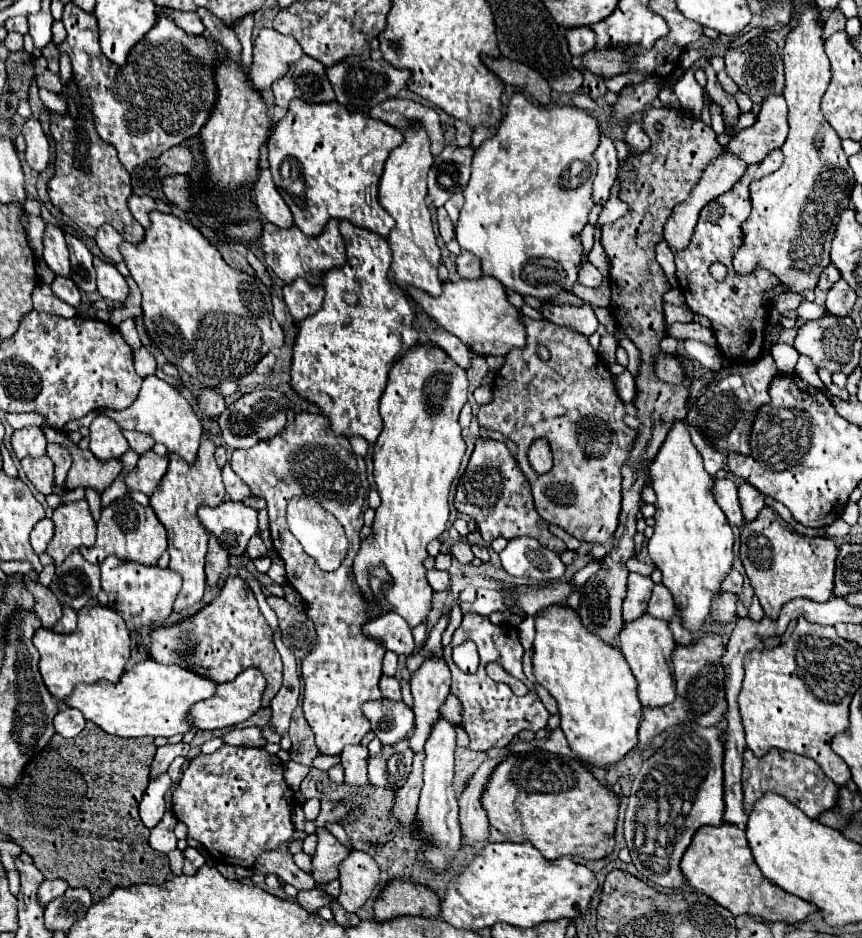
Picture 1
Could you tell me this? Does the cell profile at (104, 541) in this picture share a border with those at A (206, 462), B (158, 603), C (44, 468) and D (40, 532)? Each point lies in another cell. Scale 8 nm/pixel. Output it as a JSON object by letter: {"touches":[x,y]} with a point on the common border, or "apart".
{"A":{"touches":[161,524]},"B":{"touches":[128,560]},"C":"apart","D":"apart"}

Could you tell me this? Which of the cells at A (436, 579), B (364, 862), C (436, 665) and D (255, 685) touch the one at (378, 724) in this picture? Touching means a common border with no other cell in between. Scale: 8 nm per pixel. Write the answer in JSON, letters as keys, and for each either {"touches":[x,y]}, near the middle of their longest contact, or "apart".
{"A":"apart","B":"apart","C":{"touches":[414,718]},"D":"apart"}

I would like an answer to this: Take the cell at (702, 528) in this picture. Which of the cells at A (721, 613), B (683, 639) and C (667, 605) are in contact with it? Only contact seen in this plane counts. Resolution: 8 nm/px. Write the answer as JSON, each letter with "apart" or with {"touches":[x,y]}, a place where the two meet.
{"A":{"touches":[714,602]},"B":{"touches":[684,626]},"C":{"touches":[671,596]}}

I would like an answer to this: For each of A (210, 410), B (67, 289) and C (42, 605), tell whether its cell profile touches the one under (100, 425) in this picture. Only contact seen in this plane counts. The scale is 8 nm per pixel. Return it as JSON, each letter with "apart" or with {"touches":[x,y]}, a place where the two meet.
{"A":"apart","B":"apart","C":"apart"}

